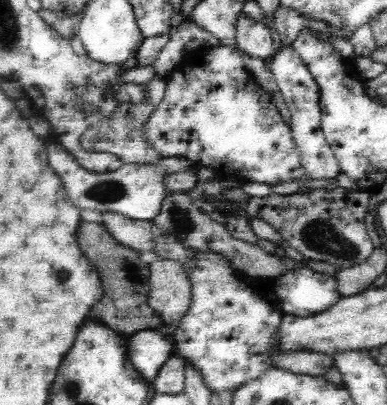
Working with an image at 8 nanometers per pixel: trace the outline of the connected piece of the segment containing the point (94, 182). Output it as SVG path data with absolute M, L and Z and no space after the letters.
M48 145L48 157L50 165L54 171L62 177L62 183L68 191L68 200L78 207L79 210L88 210L93 212L116 213L130 220L151 222L157 214L163 202L165 188L163 172L186 172L194 169L194 162L190 162L181 155L164 159L158 164L123 164L117 171L107 172L102 175L96 172L88 172L80 167L79 163L73 159L64 147Z

